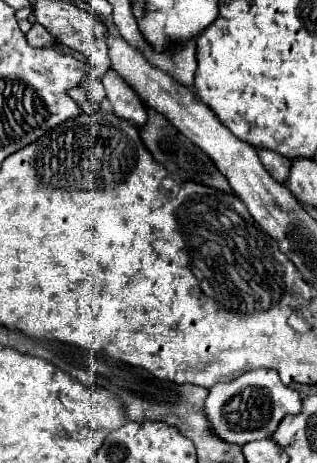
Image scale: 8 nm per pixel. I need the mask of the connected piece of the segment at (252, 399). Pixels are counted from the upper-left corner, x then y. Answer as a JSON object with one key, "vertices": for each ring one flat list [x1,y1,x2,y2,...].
{"vertices":[[255,369,251,373,243,373,243,377,237,377,235,381,213,385,205,401,211,433,233,445,269,439,285,415,295,415,299,411,301,395,295,389,283,385,273,369]]}

